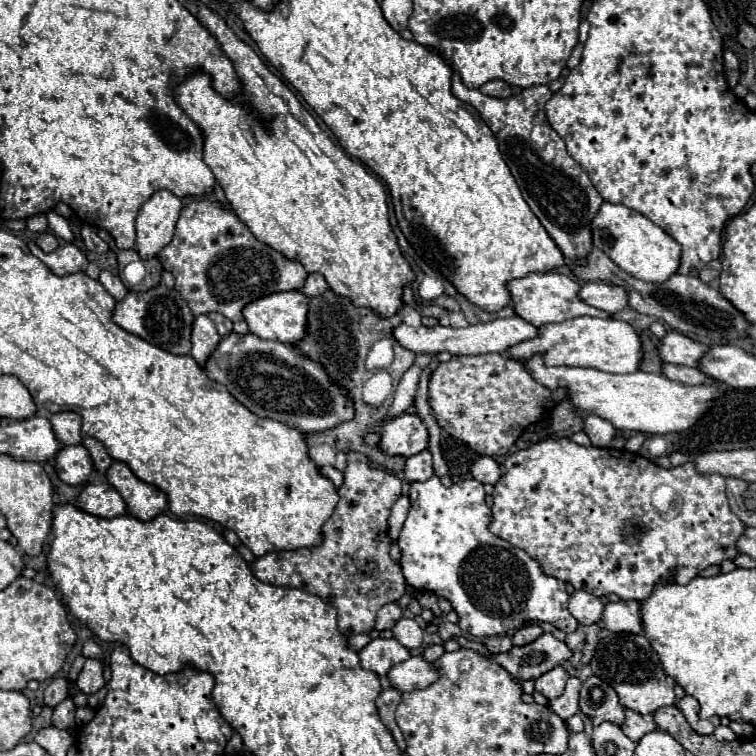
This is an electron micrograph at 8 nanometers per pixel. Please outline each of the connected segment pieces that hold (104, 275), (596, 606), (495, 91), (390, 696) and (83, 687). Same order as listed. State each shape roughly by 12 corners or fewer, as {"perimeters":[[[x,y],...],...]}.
{"perimeters":[[[101,271],[101,285],[115,297],[127,295],[127,287],[111,271]],[[587,591],[569,597],[569,611],[581,625],[603,617],[603,603]],[[487,81],[479,91],[489,97],[511,97],[505,81]],[[385,689],[377,699],[381,721],[393,733],[397,747],[405,751],[403,733],[395,723],[401,693]],[[87,659],[75,685],[85,695],[105,685],[103,665]]]}

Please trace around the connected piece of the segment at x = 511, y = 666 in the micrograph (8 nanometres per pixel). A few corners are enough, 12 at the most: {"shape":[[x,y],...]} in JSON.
{"shape":[[543,633],[531,645],[493,657],[517,681],[539,679],[573,655]]}

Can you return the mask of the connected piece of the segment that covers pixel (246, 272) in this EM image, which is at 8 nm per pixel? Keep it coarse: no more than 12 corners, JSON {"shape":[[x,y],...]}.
{"shape":[[207,199],[159,261],[195,315],[301,289],[303,265]]}

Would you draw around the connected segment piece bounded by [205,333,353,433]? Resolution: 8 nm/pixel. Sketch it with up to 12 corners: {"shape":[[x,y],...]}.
{"shape":[[229,333],[207,377],[301,433],[353,417],[351,399],[291,345]]}

